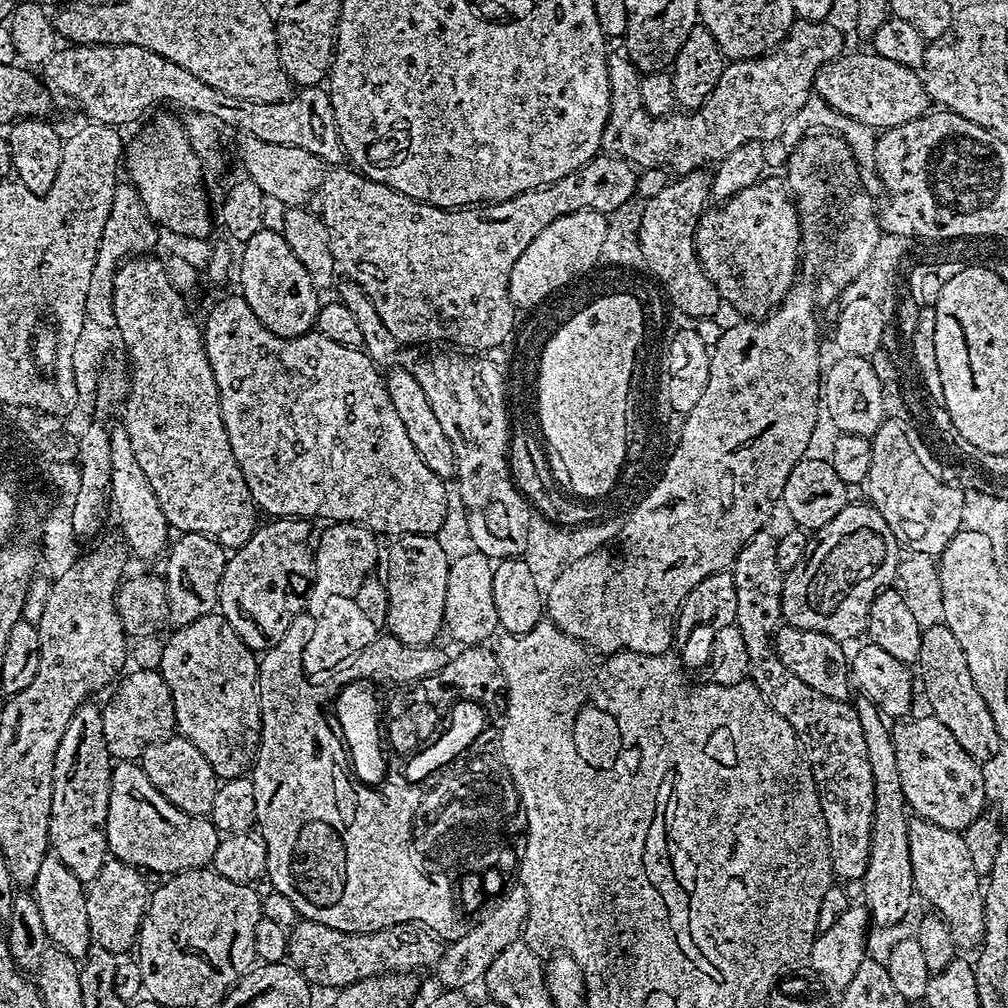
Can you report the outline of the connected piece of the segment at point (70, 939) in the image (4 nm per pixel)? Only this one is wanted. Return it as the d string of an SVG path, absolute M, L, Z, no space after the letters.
M54 854L44 856L32 885L32 895L38 904L49 943L77 960L83 959L92 945L87 921L85 891L83 881L80 881L59 858Z

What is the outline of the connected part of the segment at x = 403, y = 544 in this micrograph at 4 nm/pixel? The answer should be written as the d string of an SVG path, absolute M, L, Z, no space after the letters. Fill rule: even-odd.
M410 532L395 537L391 543L392 549L386 552L387 627L391 635L402 643L431 645L436 640L435 636L444 628L449 556L444 553L435 535L423 536Z

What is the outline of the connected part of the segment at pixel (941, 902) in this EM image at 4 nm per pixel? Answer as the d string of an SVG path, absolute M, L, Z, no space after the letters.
M909 819L908 841L910 842L910 866L912 867L912 882L917 893L920 892L933 904L931 906L945 923L948 924L950 937L952 937L957 949L979 949L984 941L984 890L982 887L982 875L974 870L973 859L967 850L963 835L954 830L948 830L933 820Z

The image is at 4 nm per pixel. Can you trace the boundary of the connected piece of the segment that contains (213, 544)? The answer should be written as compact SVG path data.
M185 532L171 541L167 556L168 561L164 564L164 572L162 571L168 603L166 620L176 628L185 628L190 622L209 615L217 607L226 563L226 549L208 536Z

